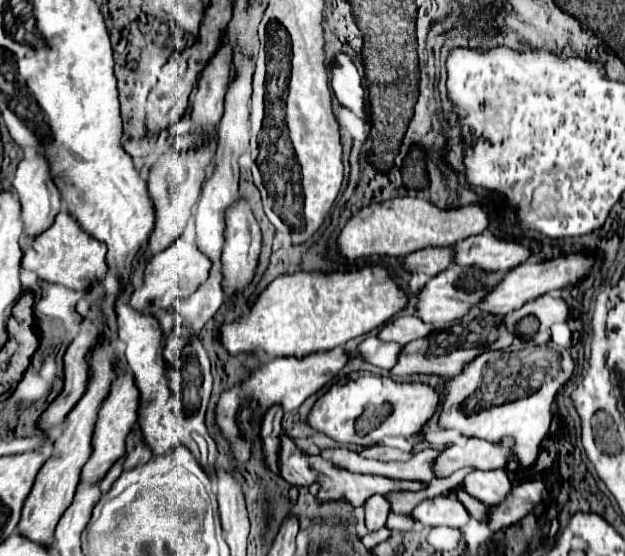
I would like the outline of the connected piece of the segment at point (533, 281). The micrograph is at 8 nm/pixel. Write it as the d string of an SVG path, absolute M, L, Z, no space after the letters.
M567 255L567 257L559 257L553 261L537 261L535 257L529 257L525 263L521 263L519 267L513 267L479 303L477 309L491 313L491 315L507 315L515 309L519 309L521 305L525 305L531 299L541 297L541 293L547 291L557 291L563 289L567 285L575 285L579 279L583 279L589 271L591 271L593 259L585 257L585 255Z

